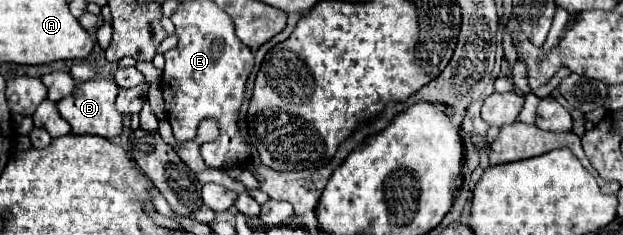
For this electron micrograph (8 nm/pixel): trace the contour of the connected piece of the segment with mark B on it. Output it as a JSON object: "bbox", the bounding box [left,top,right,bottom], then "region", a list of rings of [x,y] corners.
{"bbox":[57,79,123,139],"region":[[[91,79],[85,83],[77,83],[77,89],[57,103],[61,117],[71,125],[75,135],[99,135],[105,139],[113,139],[123,129],[123,117],[115,111],[115,97],[119,87],[111,79]]]}

